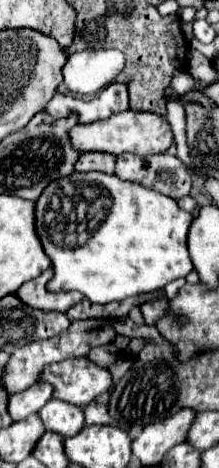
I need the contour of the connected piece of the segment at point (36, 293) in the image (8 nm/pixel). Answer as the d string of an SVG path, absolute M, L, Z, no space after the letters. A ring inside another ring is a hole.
M47 269L39 277L27 281L25 285L21 285L19 291L17 291L19 299L23 299L23 303L27 303L27 305L31 305L35 309L61 311L61 313L65 313L71 305L75 305L75 303L85 299L83 293L79 293L79 291L51 293L47 289L47 281L51 281L51 277L53 277L53 273L51 273L51 269Z

